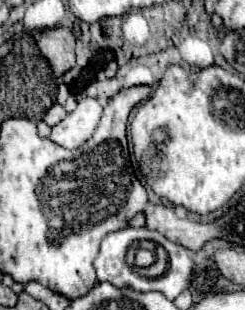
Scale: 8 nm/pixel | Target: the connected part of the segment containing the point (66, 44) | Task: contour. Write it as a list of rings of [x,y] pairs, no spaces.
[[[69,28],[43,30],[37,46],[41,54],[49,60],[57,78],[75,66],[75,36]]]

